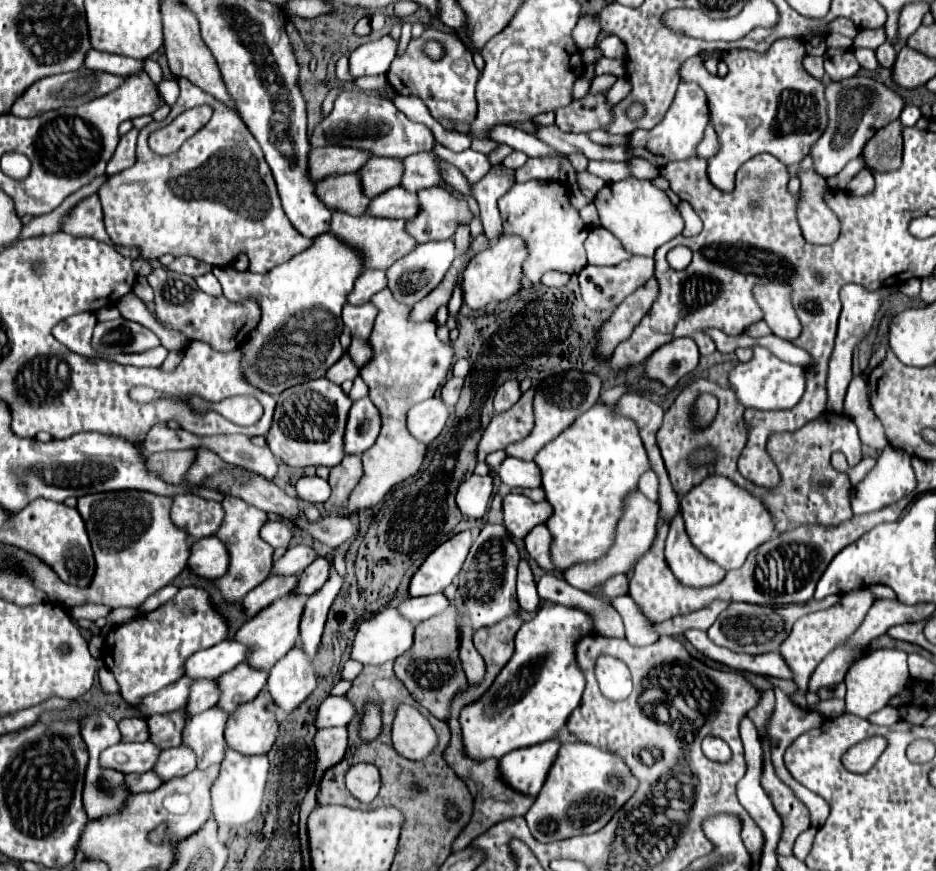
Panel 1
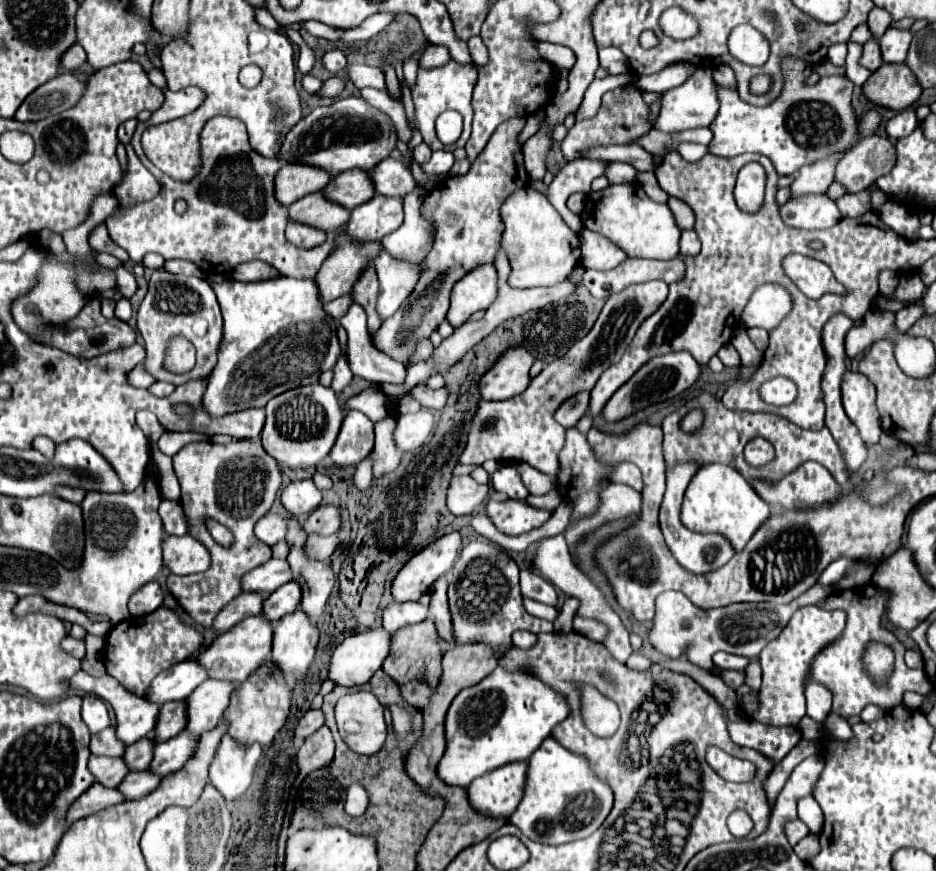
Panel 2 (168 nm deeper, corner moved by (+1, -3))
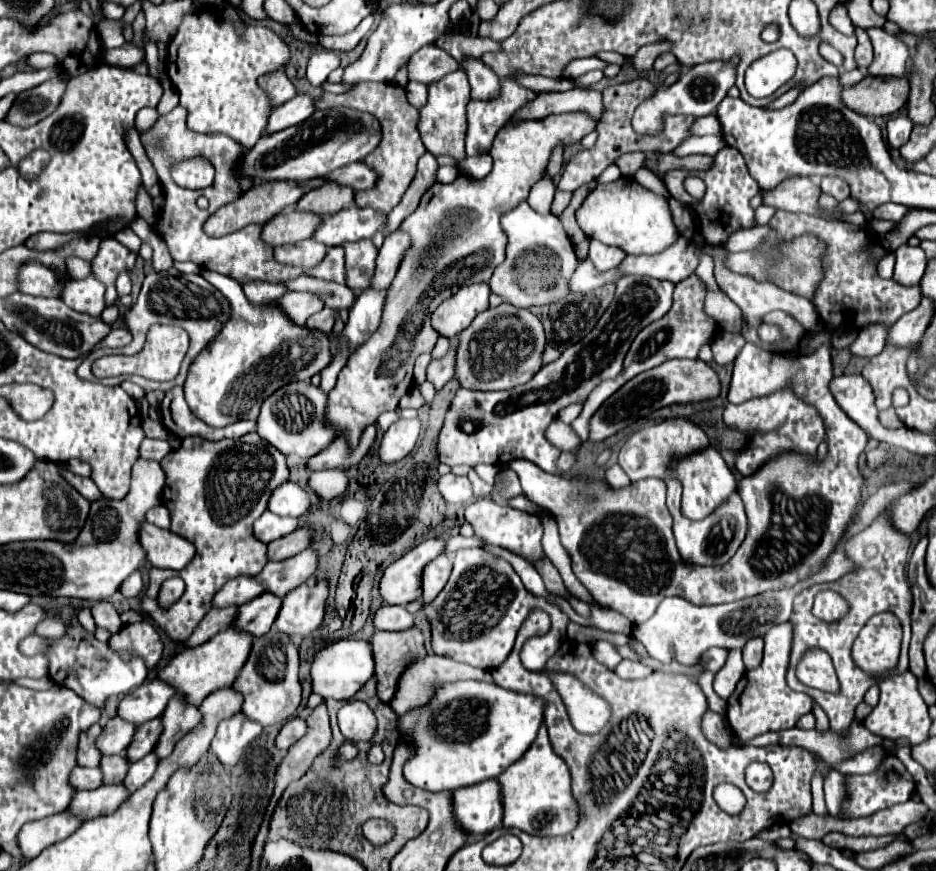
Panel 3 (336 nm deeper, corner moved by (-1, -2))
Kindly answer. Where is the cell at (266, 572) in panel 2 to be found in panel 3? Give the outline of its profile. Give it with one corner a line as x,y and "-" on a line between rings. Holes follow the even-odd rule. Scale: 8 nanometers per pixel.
240,576
240,578
226,582
226,586
222,586
222,590
218,590
218,594
214,594
212,608
242,606
262,592
264,592
264,586
254,576

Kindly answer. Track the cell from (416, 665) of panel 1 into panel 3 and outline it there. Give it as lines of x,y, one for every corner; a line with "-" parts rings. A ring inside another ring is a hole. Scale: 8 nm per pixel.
416,626
402,632
376,632
370,638
370,646
374,654
378,698
382,702
390,702
404,666
410,660
426,654
424,636

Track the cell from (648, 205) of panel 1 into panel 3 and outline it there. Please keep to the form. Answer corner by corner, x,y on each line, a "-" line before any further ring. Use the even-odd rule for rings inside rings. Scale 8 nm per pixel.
624,176
592,190
576,210
576,222
588,238
596,238
608,246
618,246
632,256
658,254
678,238
668,200

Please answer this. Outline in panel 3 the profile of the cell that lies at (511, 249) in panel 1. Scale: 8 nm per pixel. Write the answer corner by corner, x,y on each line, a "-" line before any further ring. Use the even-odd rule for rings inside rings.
488,284
462,286
456,294
444,300
432,314
432,326
440,336
448,340
456,338
470,322
488,308
490,288

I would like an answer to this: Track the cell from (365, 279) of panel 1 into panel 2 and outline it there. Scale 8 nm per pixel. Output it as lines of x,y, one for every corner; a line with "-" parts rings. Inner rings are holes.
342,295
342,297
334,299
334,301
330,301
324,309
326,309
334,319
340,319
340,317
348,311
348,307
352,305
352,301
354,301
352,295

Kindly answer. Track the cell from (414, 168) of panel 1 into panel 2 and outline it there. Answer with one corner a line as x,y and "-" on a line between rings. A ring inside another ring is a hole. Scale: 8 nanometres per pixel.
392,157
378,163
372,171
372,181
376,187
376,193
388,195
388,197
404,197
408,191
416,187
416,179
412,175
410,167
404,167
402,161
396,161

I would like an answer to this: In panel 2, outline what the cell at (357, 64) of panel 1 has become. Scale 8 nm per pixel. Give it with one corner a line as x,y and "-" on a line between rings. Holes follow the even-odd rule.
334,75
334,77
330,77
330,79
324,83
324,87
322,87
322,91
320,91
318,95
320,95
320,97
338,97
338,95
344,91
346,81
348,81
346,75

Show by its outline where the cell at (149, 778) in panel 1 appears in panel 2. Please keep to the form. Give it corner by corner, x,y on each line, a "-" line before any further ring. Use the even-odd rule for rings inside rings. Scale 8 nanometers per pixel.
92,783
92,787
88,791
84,791
84,795
80,795
72,803
72,807
68,811
68,825
86,815
92,815
92,813
102,811
112,805
118,805
122,801
124,801
124,795
120,793
120,789
108,789
102,783

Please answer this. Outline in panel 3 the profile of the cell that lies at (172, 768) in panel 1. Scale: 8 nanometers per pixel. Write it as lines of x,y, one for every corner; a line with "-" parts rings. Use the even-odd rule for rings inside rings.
122,784
116,786
100,786
98,790
74,792
74,798
68,810
82,814
82,820
92,820
102,814
112,814
130,794

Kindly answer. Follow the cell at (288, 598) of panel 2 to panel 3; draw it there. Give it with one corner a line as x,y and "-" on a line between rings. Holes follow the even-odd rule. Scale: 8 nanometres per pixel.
260,594
258,598
238,606
238,618
234,620
234,628
242,630
244,634
252,636
264,636
272,622
276,620
276,614
280,610
280,598
272,594

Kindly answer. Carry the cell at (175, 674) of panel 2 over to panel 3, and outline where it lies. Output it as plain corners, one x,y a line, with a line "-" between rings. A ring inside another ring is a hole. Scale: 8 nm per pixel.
154,678
146,684
138,686
138,690
132,690
126,694
118,704
118,716
126,722
134,722
140,726
142,722
154,720
162,714
166,708
166,702
174,696
174,688
166,682

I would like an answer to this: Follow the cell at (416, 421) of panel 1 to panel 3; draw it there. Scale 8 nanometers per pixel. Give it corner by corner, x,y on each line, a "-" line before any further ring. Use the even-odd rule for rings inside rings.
398,418
398,422
394,422
382,434
382,440
378,446
380,464
394,464
394,462
402,460
416,446
418,436
420,436
420,420
418,418
414,418
414,420

